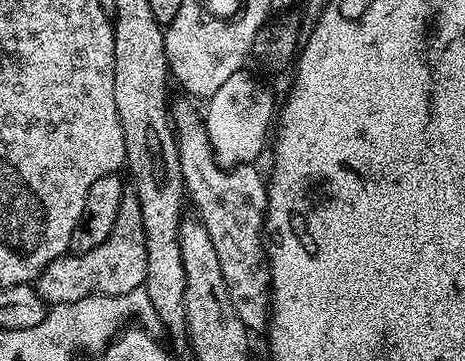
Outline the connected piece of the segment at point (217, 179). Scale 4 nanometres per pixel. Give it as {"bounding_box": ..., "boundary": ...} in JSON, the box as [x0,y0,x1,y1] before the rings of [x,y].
{"bounding_box":[171,99,271,333],"boundary":[[[188,99],[174,103],[171,108],[171,120],[175,125],[177,137],[177,153],[181,177],[185,183],[188,199],[197,207],[196,215],[205,225],[207,234],[211,234],[211,246],[215,246],[215,255],[219,258],[219,270],[223,270],[223,282],[227,282],[227,294],[231,294],[231,306],[235,306],[235,314],[249,329],[250,333],[264,333],[271,319],[271,270],[269,254],[265,239],[265,211],[269,205],[269,189],[264,175],[256,172],[252,163],[240,164],[237,167],[222,167],[218,164],[212,146],[209,144],[208,132],[202,113],[188,104]]]}

